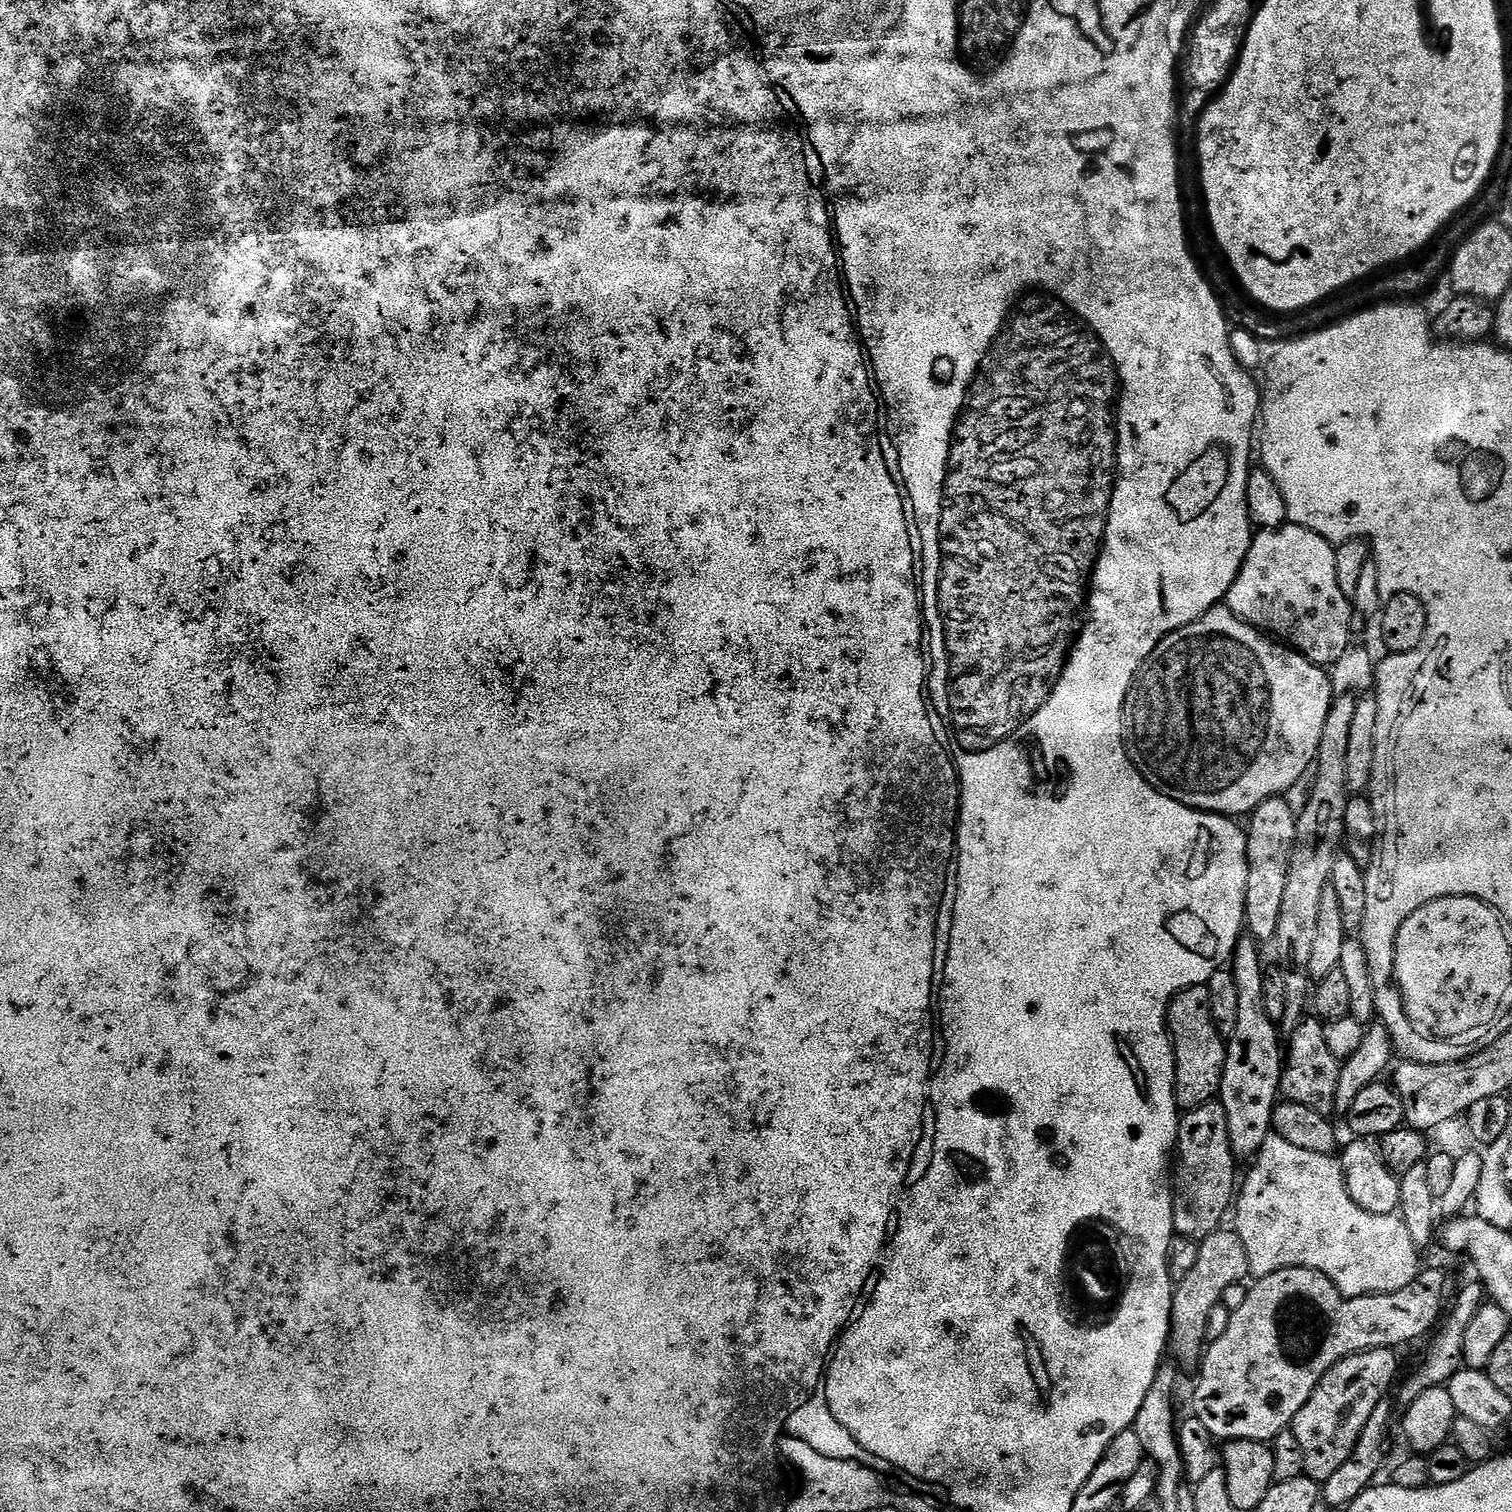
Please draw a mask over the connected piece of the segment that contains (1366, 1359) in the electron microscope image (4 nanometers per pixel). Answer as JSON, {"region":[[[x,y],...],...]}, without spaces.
{"region":[[[1375,1348],[1369,1352],[1359,1352],[1348,1356],[1342,1362],[1338,1362],[1329,1372],[1320,1379],[1320,1384],[1314,1390],[1314,1394],[1298,1410],[1294,1421],[1294,1431],[1298,1442],[1302,1442],[1304,1451],[1304,1475],[1317,1482],[1323,1482],[1335,1474],[1341,1466],[1354,1454],[1354,1446],[1358,1446],[1358,1438],[1362,1430],[1366,1430],[1366,1422],[1370,1422],[1370,1416],[1385,1399],[1388,1387],[1396,1380],[1396,1371],[1400,1364],[1396,1361],[1397,1353],[1391,1348]]]}

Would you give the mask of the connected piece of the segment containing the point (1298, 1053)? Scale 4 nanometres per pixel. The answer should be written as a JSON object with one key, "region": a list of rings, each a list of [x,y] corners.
{"region":[[[1305,1018],[1301,1020],[1297,1028],[1291,1029],[1292,1041],[1287,1041],[1286,1055],[1284,1058],[1284,1073],[1280,1079],[1280,1091],[1284,1100],[1293,1100],[1302,1106],[1310,1106],[1310,1110],[1318,1110],[1325,1114],[1331,1113],[1336,1107],[1336,1095],[1338,1094],[1338,1078],[1340,1077],[1341,1061],[1334,1058],[1330,1046],[1326,1043],[1325,1021],[1319,1018]]]}

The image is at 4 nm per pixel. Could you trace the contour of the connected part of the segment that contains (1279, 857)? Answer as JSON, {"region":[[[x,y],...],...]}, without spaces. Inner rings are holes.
{"region":[[[1272,796],[1250,813],[1248,834],[1248,877],[1244,922],[1257,942],[1275,941],[1278,918],[1282,918],[1282,898],[1286,898],[1286,878],[1290,874],[1290,858],[1296,845],[1298,812],[1284,796]]]}

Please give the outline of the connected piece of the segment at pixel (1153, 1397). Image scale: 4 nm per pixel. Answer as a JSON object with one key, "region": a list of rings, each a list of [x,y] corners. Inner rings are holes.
{"region":[[[1168,1366],[1161,1367],[1154,1378],[1154,1386],[1150,1386],[1150,1394],[1146,1396],[1146,1402],[1142,1404],[1142,1410],[1138,1412],[1138,1418],[1134,1425],[1134,1431],[1138,1438],[1142,1438],[1142,1446],[1145,1453],[1156,1463],[1156,1494],[1155,1499],[1172,1505],[1182,1498],[1182,1490],[1186,1485],[1184,1475],[1184,1459],[1180,1456],[1180,1437],[1178,1435],[1178,1419],[1172,1409],[1172,1403],[1176,1400],[1176,1387],[1180,1384],[1180,1376],[1174,1369]]]}

